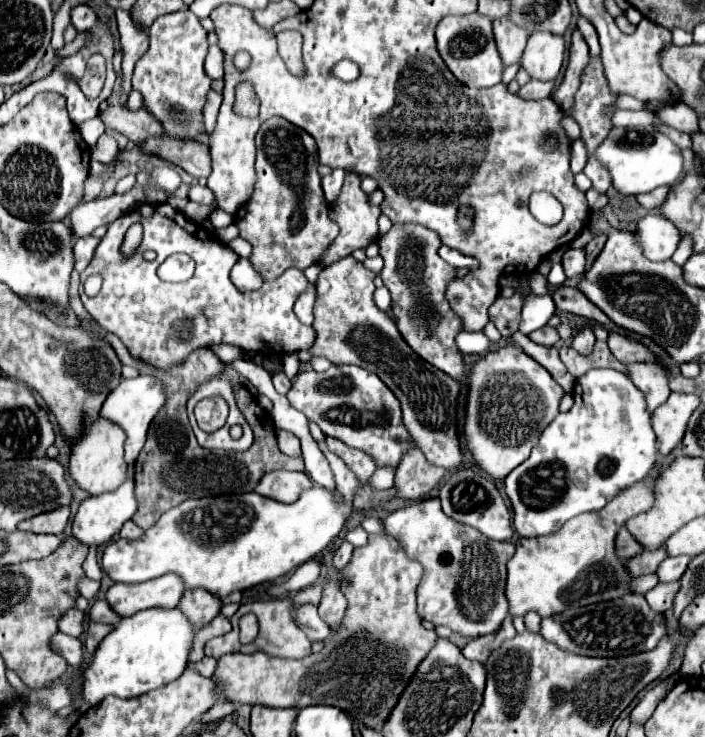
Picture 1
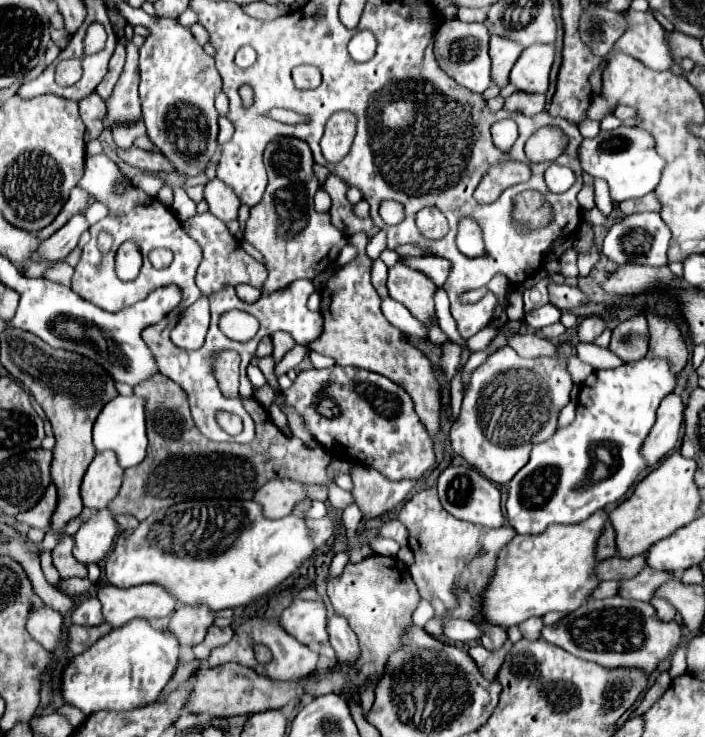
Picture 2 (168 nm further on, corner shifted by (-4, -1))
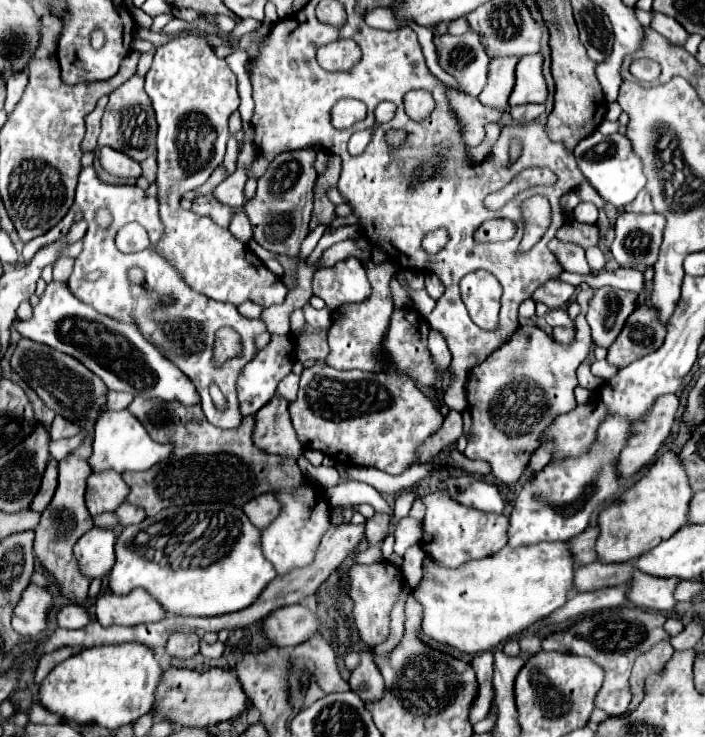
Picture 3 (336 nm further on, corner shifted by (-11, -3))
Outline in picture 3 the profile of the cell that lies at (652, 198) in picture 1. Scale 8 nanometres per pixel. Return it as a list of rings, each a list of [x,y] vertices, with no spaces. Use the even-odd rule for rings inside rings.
[[[643,190],[631,204],[625,206],[627,212],[653,212],[653,206],[651,206],[651,198],[649,198],[649,192]]]

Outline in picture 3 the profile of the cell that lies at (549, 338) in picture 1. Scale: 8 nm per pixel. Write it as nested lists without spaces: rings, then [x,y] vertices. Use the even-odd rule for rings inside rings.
[[[553,328],[553,340],[559,344],[571,344],[575,340],[575,332],[569,328]]]

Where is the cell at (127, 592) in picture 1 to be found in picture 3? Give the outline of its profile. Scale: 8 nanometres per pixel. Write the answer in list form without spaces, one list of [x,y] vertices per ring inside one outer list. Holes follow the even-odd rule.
[[[141,588],[127,596],[107,592],[97,598],[95,608],[97,622],[103,626],[137,626],[147,622],[159,622],[165,616],[163,608],[159,608],[159,602],[153,596],[147,596],[147,592],[143,592]]]

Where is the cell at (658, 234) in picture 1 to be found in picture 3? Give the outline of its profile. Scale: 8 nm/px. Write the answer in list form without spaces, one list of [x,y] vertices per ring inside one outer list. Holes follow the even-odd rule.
[[[621,212],[615,220],[615,240],[611,252],[621,266],[645,270],[659,256],[665,220],[657,214],[627,214]]]

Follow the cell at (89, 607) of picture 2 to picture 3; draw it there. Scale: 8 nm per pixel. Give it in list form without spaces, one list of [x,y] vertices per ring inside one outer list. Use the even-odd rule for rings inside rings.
[[[73,604],[61,606],[55,612],[55,620],[57,620],[59,628],[83,628],[89,622],[93,622],[93,618],[89,616],[89,612],[83,606],[73,606]]]

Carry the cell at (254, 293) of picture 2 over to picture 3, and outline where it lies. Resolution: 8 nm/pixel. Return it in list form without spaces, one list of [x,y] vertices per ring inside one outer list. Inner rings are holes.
[[[243,302],[243,304],[237,306],[237,310],[239,310],[241,316],[247,316],[247,318],[259,318],[261,312],[263,312],[263,308],[257,306],[255,302]]]

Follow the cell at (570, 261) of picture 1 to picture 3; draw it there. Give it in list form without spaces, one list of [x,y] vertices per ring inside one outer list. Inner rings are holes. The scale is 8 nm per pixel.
[[[553,238],[547,246],[559,258],[559,262],[563,264],[563,268],[567,272],[577,272],[577,274],[589,274],[591,272],[583,248],[571,244],[571,242],[561,242],[557,238]]]

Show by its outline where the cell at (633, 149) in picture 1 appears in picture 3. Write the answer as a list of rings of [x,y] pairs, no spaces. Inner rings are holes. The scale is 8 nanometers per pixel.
[[[593,132],[591,136],[583,138],[575,148],[575,160],[583,176],[589,180],[589,184],[599,192],[599,196],[613,204],[615,208],[623,208],[625,204],[633,202],[635,196],[645,188],[645,176],[643,176],[643,162],[631,152],[631,142],[623,134],[611,134],[603,136],[601,132]]]

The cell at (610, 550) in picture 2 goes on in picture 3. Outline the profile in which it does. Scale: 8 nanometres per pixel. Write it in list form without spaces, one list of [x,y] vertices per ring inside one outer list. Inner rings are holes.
[[[587,528],[585,532],[581,532],[579,536],[573,536],[567,544],[571,544],[571,554],[573,554],[573,560],[577,566],[583,566],[583,564],[591,564],[595,562],[595,540],[599,536],[599,530],[597,528]]]

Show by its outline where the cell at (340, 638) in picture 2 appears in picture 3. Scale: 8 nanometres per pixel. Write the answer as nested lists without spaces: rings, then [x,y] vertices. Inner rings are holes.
[[[369,650],[361,652],[361,664],[351,672],[349,686],[365,702],[379,702],[385,696],[383,676],[379,668],[375,668],[375,662],[371,660]]]

